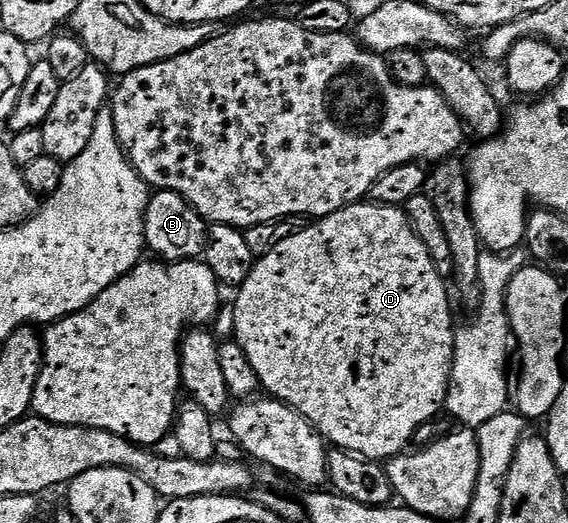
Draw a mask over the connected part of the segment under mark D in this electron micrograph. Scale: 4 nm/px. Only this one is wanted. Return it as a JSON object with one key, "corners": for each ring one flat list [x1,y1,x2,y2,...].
{"corners":[[358,201,330,215,322,215,310,227,274,242,265,256,254,262,247,281,236,288,237,300,233,303,233,331,235,341,247,353,247,361,259,373,262,388,272,398,294,407,308,423,334,448,352,451,363,459,388,461,404,452,413,439,413,434,424,423,429,423,437,414,442,414,445,398,449,392,449,378,453,368,453,337,455,322,449,308,449,291,446,280,435,269,427,253,427,245,419,241,415,229,409,223,404,210,385,207,372,201]]}

